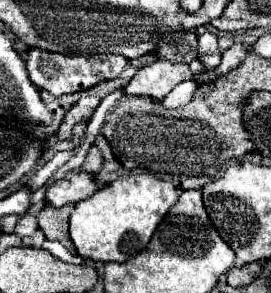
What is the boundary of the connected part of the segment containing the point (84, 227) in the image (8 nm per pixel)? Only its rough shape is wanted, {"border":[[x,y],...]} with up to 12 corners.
{"border":[[122,175],[76,203],[82,259],[124,263],[180,191]]}

